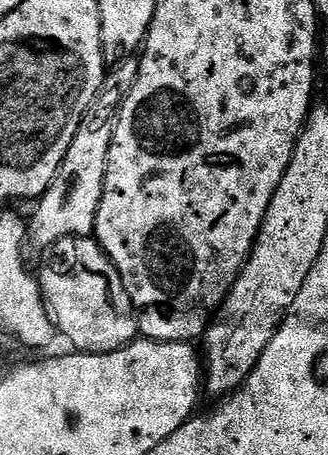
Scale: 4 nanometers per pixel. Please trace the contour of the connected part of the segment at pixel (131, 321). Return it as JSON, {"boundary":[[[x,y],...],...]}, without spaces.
{"boundary":[[[78,238],[65,245],[66,253],[62,256],[62,265],[58,272],[50,268],[46,273],[41,273],[42,297],[54,327],[58,329],[61,339],[71,344],[71,349],[79,353],[84,352],[114,352],[126,344],[133,344],[139,335],[138,318],[134,314],[134,307],[128,298],[128,290],[124,290],[124,282],[110,263],[106,251],[98,245],[93,238]]]}

